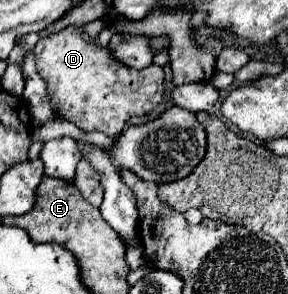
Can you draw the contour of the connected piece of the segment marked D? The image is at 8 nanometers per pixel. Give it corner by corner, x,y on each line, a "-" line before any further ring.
65,27
35,45
35,59
41,77
51,89
51,97
59,115
75,123
81,131
101,131
117,137
131,117
151,113
165,97
165,71
159,65
147,69
131,69
115,61
111,49
99,47
97,37
85,33
83,27

